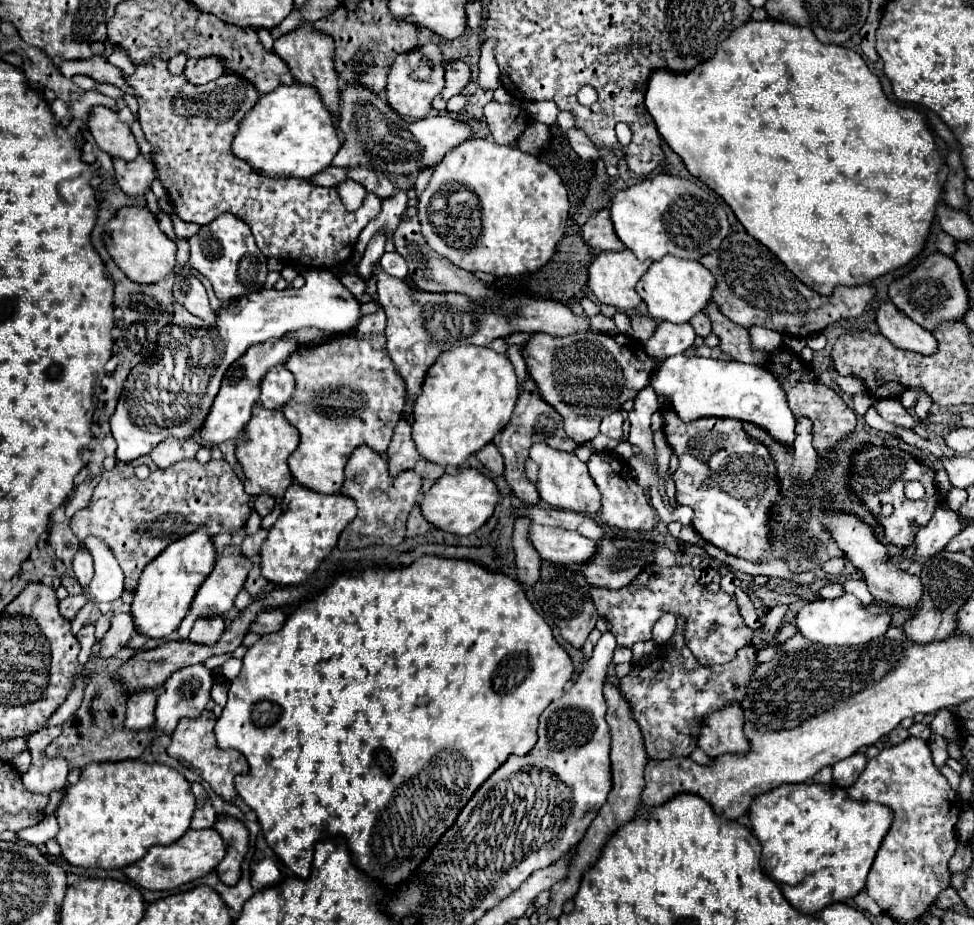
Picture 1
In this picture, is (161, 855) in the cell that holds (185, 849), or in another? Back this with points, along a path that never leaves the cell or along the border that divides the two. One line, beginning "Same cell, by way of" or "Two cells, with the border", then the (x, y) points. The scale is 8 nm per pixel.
Same cell, by way of (174, 850)

